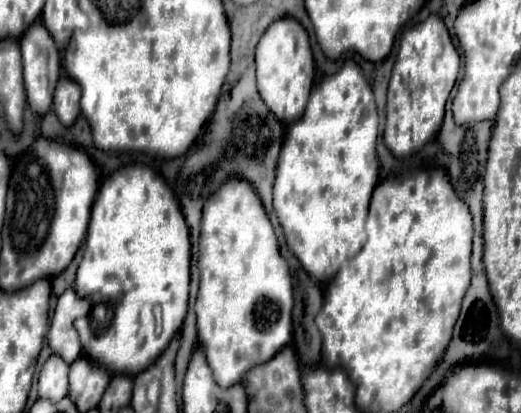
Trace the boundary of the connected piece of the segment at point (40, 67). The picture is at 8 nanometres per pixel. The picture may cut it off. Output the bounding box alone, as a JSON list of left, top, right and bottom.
[19,21,61,115]

